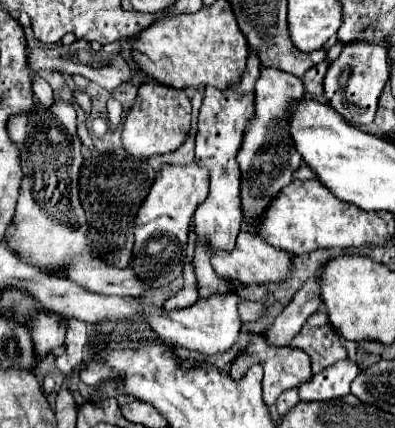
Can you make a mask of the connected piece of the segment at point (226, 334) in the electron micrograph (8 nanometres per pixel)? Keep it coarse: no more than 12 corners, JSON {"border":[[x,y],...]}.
{"border":[[239,294],[165,312],[145,306],[165,342],[213,356],[235,346]]}

